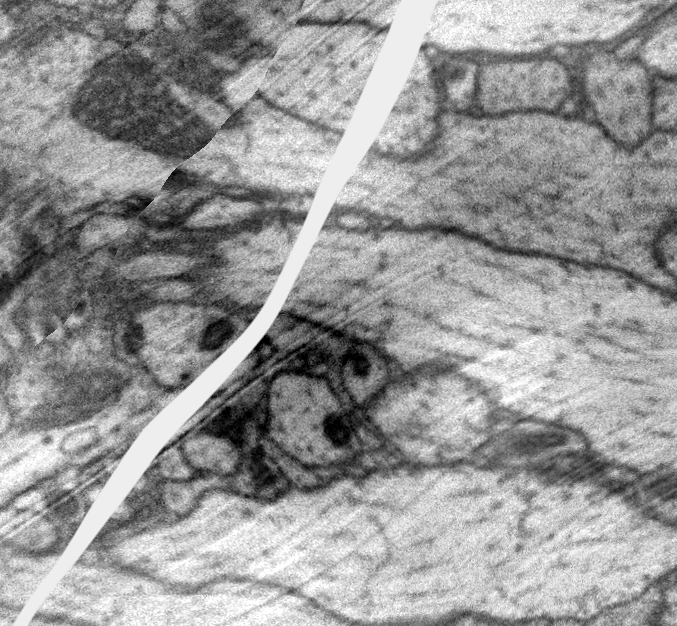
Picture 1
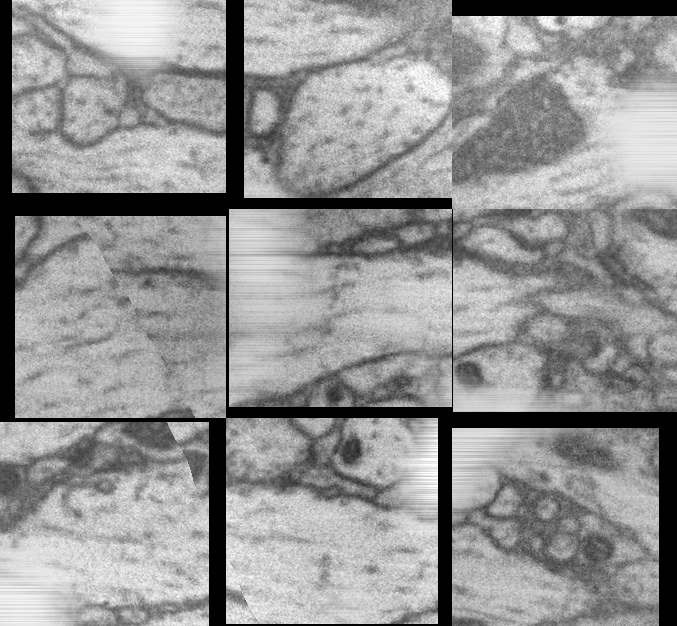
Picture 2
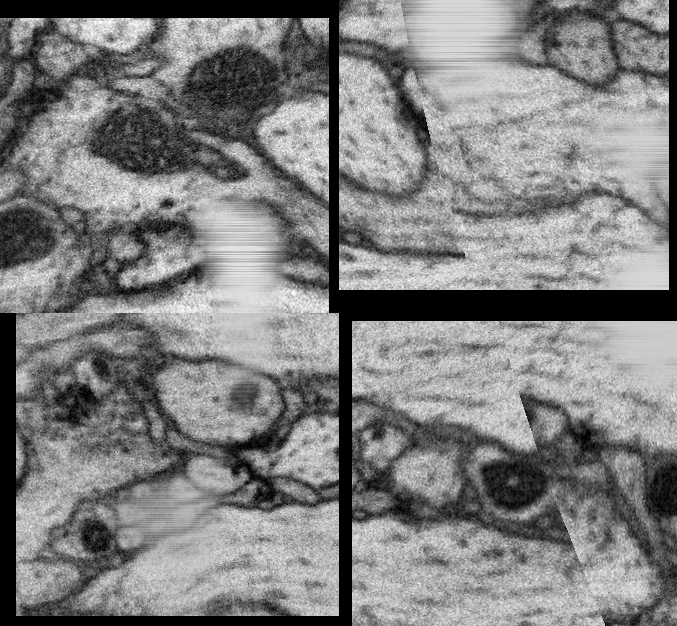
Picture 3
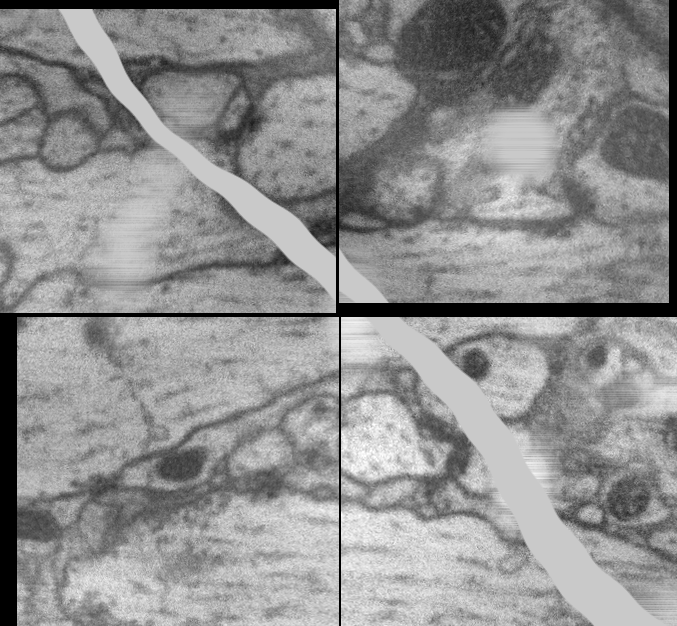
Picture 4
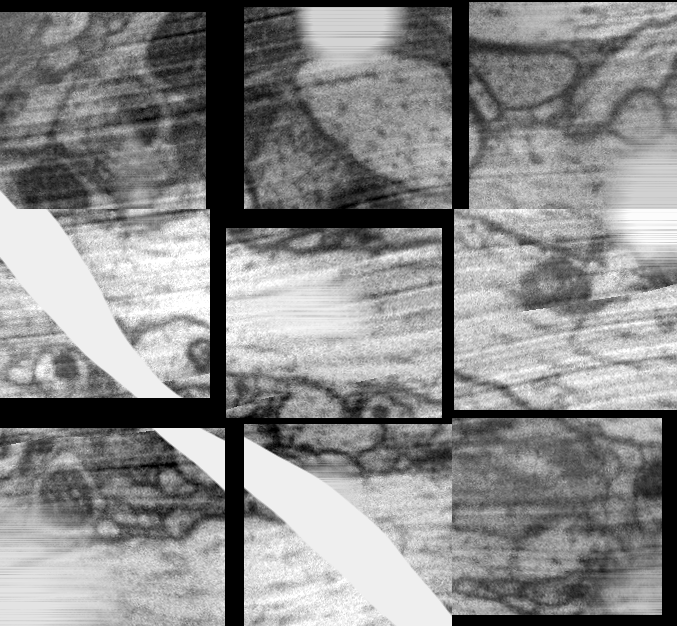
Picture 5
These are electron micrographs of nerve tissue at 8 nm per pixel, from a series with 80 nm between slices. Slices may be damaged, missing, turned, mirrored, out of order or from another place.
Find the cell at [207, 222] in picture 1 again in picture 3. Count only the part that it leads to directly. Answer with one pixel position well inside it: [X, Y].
[170, 252]

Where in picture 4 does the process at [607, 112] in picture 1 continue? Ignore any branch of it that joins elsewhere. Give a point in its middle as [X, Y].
[66, 142]

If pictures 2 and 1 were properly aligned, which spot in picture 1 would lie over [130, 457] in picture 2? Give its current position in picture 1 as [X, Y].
[544, 469]

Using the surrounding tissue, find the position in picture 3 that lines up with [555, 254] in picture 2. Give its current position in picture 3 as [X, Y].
[111, 284]

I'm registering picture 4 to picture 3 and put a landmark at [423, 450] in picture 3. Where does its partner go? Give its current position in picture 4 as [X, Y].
[266, 426]

